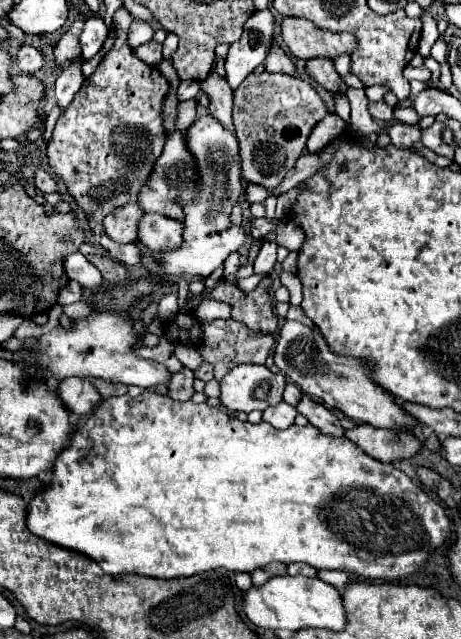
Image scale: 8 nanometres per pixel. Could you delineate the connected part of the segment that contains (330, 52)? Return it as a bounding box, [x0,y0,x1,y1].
[282,17,356,61]

